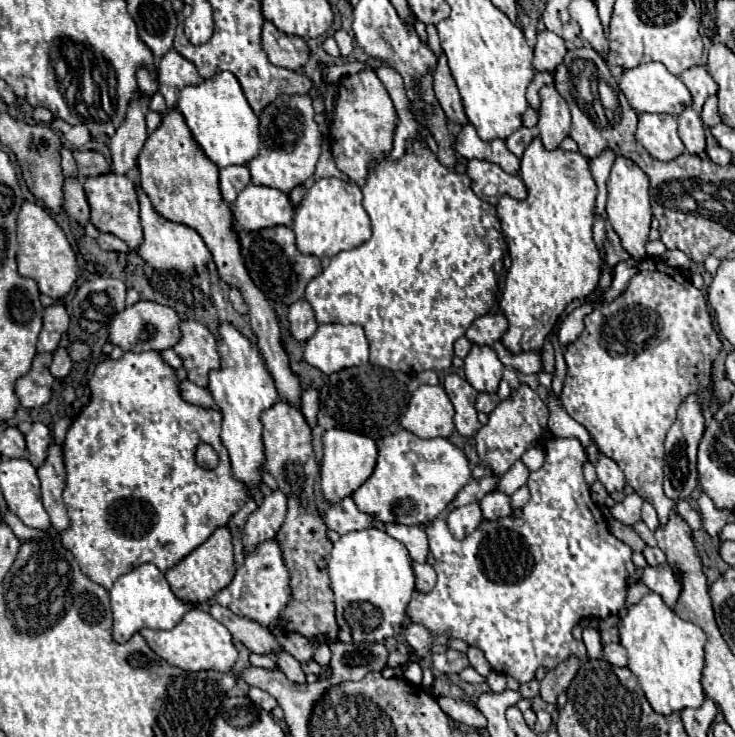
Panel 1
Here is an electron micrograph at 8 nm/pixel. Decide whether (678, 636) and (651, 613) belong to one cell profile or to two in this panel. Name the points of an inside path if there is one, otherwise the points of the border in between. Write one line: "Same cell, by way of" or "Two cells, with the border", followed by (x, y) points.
Same cell, by way of (668, 626)

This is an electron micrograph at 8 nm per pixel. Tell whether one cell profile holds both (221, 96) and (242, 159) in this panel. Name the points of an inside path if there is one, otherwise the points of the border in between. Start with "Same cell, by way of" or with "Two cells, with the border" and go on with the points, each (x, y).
Same cell, by way of (228, 128)

